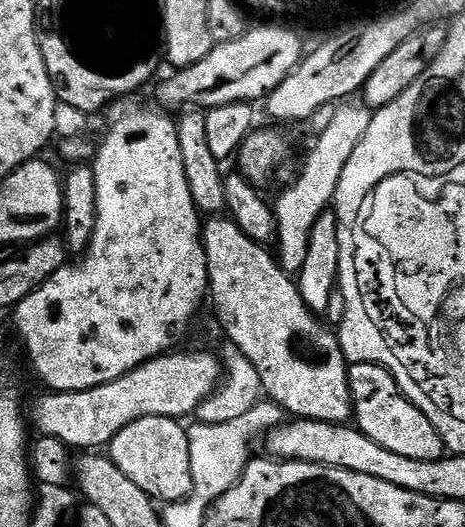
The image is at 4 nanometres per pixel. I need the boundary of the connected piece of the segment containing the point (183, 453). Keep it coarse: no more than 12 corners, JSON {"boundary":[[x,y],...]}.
{"boundary":[[170,416],[138,418],[106,452],[153,501],[191,492],[190,443]]}

